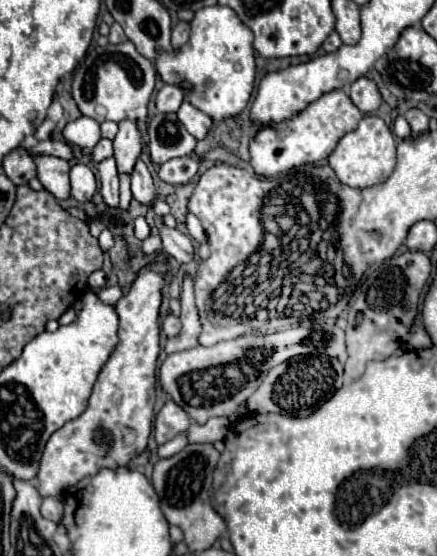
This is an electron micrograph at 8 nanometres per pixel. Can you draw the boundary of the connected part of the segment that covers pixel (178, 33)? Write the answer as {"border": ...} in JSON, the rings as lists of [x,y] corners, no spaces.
{"border":[[[178,21],[176,27],[172,29],[172,47],[182,47],[190,37],[190,23],[188,21]]]}

